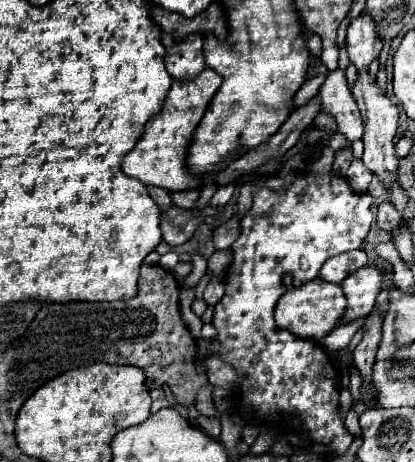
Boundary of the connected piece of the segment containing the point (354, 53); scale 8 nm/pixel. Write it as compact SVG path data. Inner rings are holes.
M357 17L347 29L347 53L349 63L357 67L357 71L365 71L381 53L383 41L375 33L375 25L371 17Z

